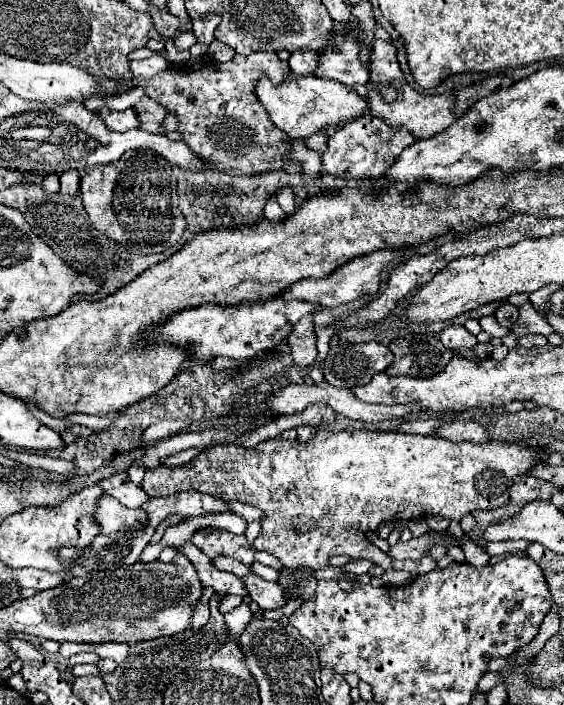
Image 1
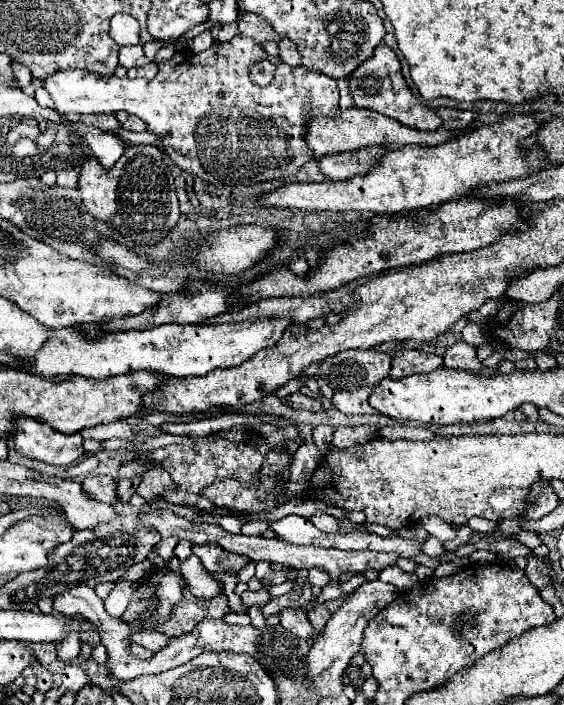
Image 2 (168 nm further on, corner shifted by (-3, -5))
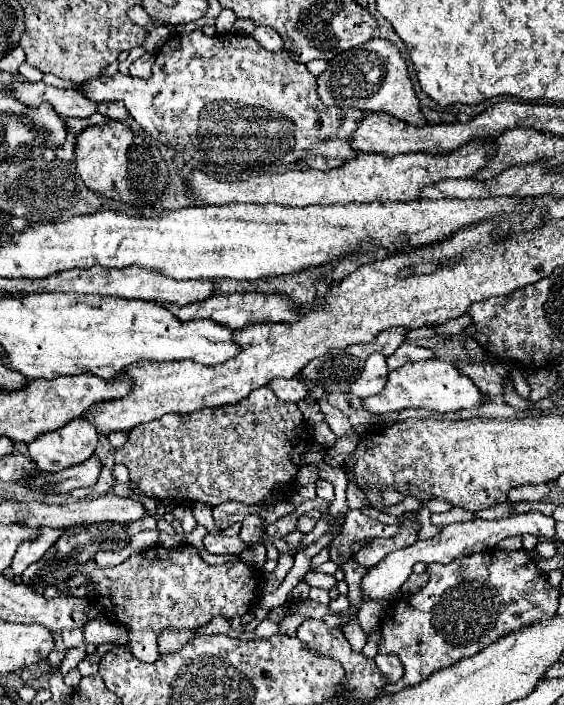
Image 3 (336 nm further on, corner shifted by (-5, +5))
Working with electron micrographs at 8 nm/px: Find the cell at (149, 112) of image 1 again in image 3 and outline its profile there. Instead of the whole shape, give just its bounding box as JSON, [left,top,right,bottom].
[98,102,128,122]

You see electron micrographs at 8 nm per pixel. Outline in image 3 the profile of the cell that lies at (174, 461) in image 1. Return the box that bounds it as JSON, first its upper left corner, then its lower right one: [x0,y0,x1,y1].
[268,378,308,403]

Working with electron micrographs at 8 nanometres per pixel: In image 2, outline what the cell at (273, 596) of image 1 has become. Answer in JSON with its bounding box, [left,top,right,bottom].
[278,608,316,638]

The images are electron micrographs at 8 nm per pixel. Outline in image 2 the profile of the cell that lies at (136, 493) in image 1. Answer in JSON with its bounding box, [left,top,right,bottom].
[82,476,120,504]

